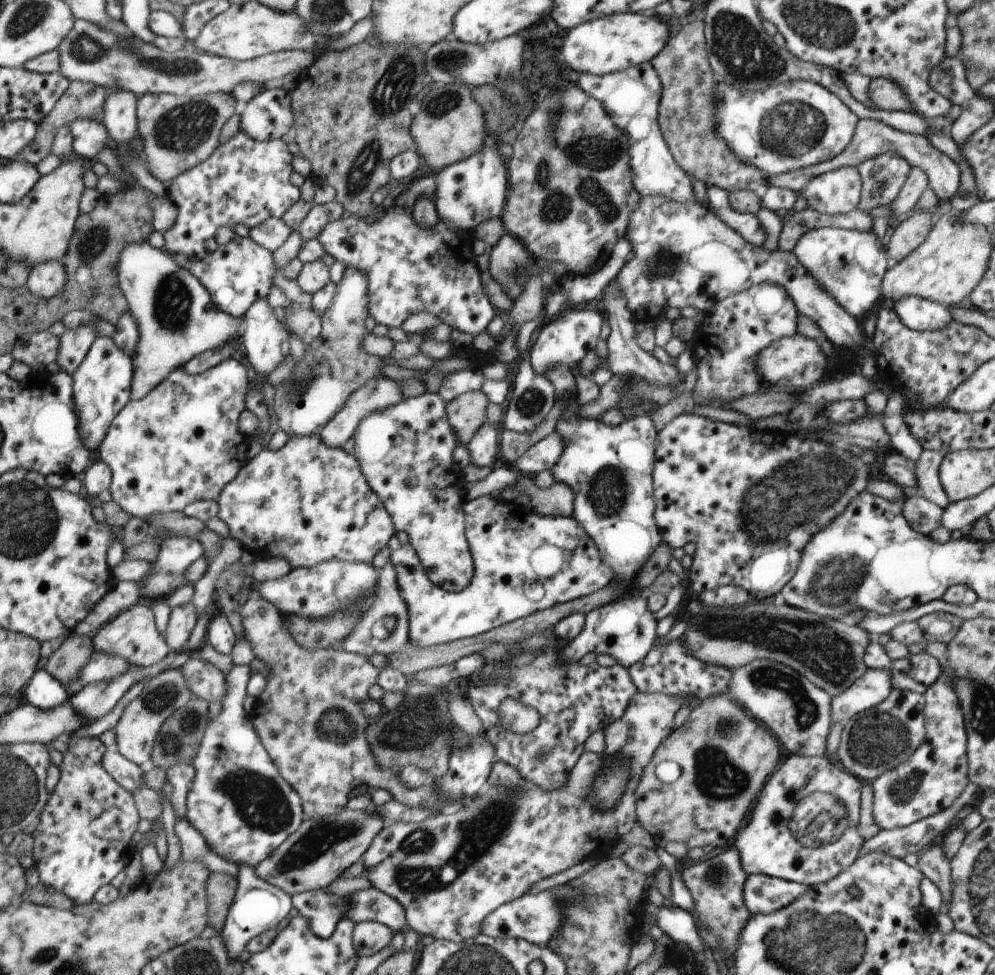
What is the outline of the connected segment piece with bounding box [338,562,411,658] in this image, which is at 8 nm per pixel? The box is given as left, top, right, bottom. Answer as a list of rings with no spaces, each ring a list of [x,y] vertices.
[[[391,562],[379,569],[376,597],[369,602],[365,613],[359,618],[351,632],[341,641],[339,649],[368,658],[373,654],[389,655],[401,652],[411,646],[407,609],[397,588],[396,580],[396,569]]]

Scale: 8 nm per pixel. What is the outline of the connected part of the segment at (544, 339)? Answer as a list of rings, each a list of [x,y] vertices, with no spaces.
[[[570,307],[562,310],[558,316],[558,320],[542,326],[542,332],[538,334],[529,354],[529,362],[537,376],[546,377],[547,371],[553,367],[576,365],[594,351],[600,341],[603,319],[596,310]]]

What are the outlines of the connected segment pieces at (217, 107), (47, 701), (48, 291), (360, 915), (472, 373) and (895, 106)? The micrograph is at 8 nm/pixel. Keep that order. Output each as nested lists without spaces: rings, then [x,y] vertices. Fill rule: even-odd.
[[[169,93],[138,96],[138,131],[144,140],[143,154],[153,178],[169,186],[174,178],[194,169],[211,157],[220,145],[220,133],[235,115],[235,99],[230,93],[206,93],[187,98]]]
[[[43,668],[33,675],[29,686],[26,686],[26,700],[29,705],[48,711],[65,704],[70,696],[65,686]]]
[[[47,261],[32,266],[25,287],[31,294],[50,299],[64,292],[67,277],[62,261]]]
[[[371,887],[348,896],[351,910],[342,919],[350,918],[355,924],[376,922],[394,933],[407,930],[404,908],[388,894]]]
[[[468,368],[460,372],[452,372],[443,378],[437,394],[448,403],[469,391],[481,390],[485,376],[481,368]]]
[[[879,77],[872,79],[869,85],[869,96],[878,109],[884,111],[903,111],[914,113],[903,89],[892,80]]]

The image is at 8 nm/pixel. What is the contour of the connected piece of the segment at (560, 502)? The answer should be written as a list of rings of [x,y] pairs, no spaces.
[[[521,473],[513,486],[503,489],[498,499],[518,502],[520,496],[528,496],[526,506],[544,517],[570,517],[573,514],[575,493],[566,484],[555,483],[551,488],[539,488],[530,476]]]

